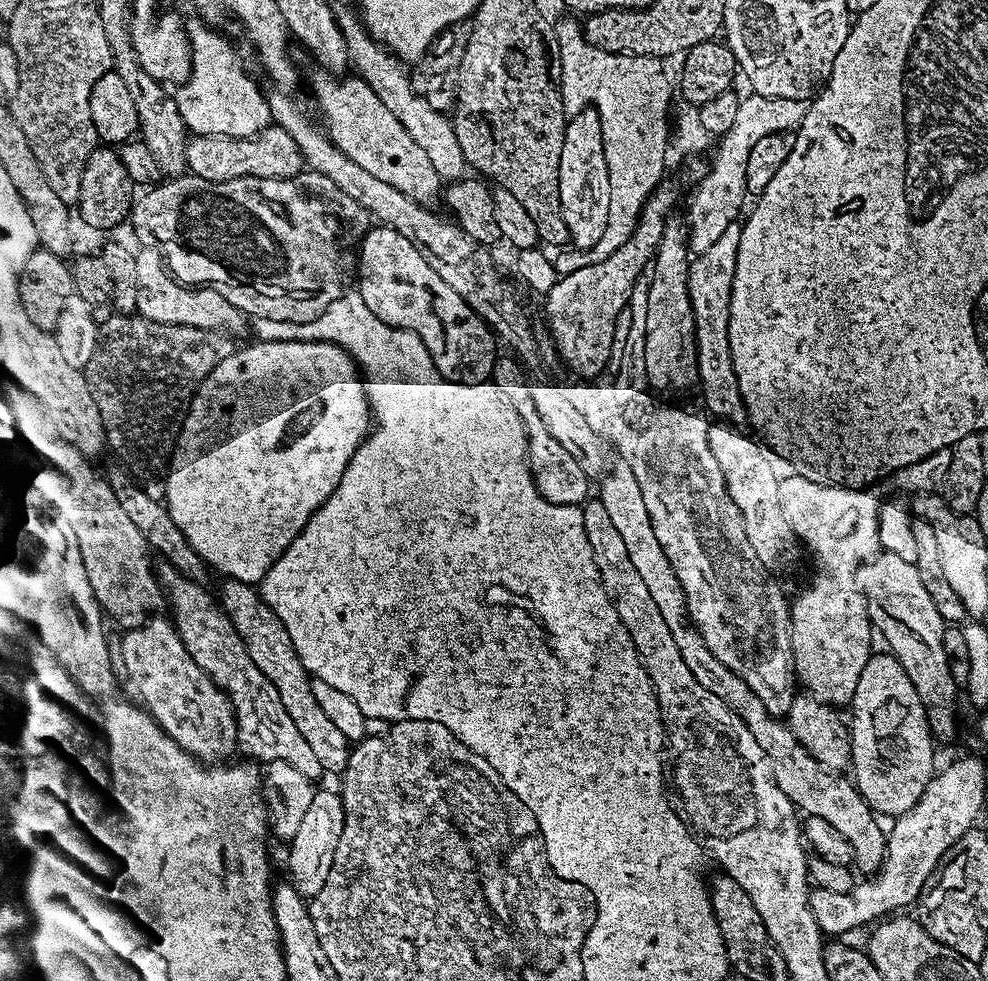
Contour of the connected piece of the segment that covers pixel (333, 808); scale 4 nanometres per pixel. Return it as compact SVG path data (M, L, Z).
M317 791L302 826L291 845L292 852L287 853L290 866L290 879L294 882L294 894L298 894L298 902L310 909L314 901L319 899L320 893L325 890L329 880L329 871L333 867L334 857L337 853L339 840L343 830L343 803L339 795L332 792Z

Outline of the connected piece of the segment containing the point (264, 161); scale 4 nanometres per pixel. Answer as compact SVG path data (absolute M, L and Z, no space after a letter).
M269 126L254 136L213 136L193 135L188 146L188 166L191 175L200 176L204 180L233 180L243 176L257 176L263 180L275 181L275 176L288 176L291 172L302 168L302 157L297 151L296 144L291 137L282 134L279 127Z

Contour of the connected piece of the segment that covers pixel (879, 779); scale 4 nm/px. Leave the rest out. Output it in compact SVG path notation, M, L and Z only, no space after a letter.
M869 656L858 684L852 691L851 708L850 766L852 762L855 791L867 802L873 813L881 817L900 817L918 802L923 788L933 778L934 737L928 727L920 696L895 656Z

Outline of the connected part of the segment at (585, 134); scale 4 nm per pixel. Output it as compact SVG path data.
M593 107L582 109L565 123L558 186L571 243L577 249L588 249L600 243L610 218L610 170L604 153L599 114Z

